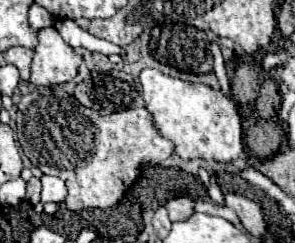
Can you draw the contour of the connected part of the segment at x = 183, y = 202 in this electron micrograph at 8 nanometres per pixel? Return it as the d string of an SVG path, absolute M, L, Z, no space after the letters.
M177 196L177 198L169 198L165 204L169 218L175 220L185 220L189 218L189 214L193 214L193 202L187 196Z

